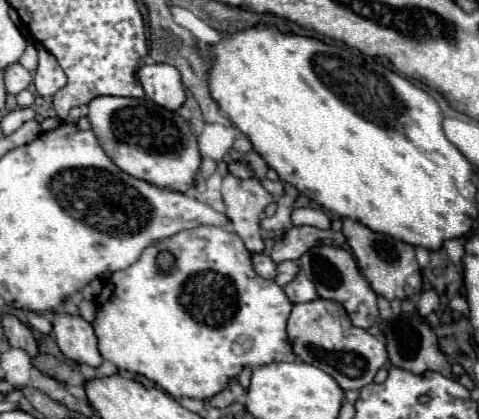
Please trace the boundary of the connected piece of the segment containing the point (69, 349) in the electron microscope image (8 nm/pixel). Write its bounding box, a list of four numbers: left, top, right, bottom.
[53,313,101,367]

